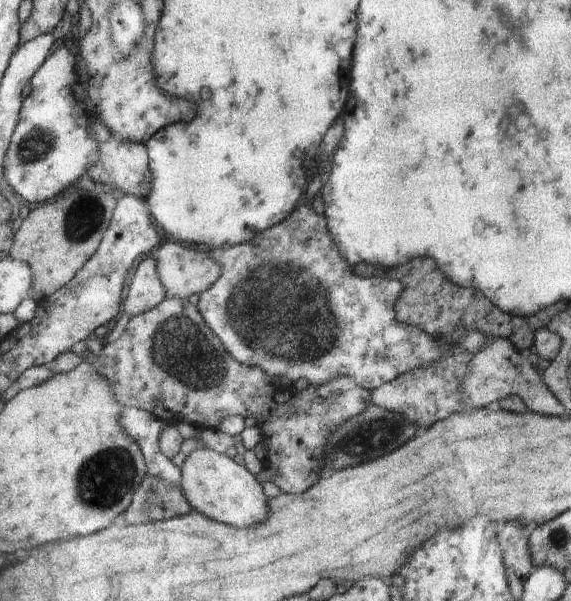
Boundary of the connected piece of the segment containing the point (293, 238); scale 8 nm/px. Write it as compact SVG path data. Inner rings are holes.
M300 205L298 209L294 209L294 213L290 213L290 217L282 221L282 225L266 229L266 233L258 233L254 241L246 243L246 247L222 245L210 251L210 257L221 265L221 277L210 289L199 293L197 305L210 329L220 338L222 345L236 361L252 367L258 366L270 375L286 377L293 383L298 379L304 379L309 385L318 387L333 381L336 377L352 377L354 381L358 381L358 385L372 391L402 376L402 373L410 372L414 368L424 368L432 361L447 358L451 354L459 354L462 351L475 354L487 340L484 333L475 331L461 337L458 343L448 346L441 339L430 337L430 334L418 326L399 322L396 303L405 290L402 282L374 276L356 277L352 267L344 261L337 242L332 239L326 227L326 217L318 215L308 205ZM320 283L328 285L326 289L330 291L330 305L328 291ZM330 285L340 285L342 289L338 293L336 287Z

